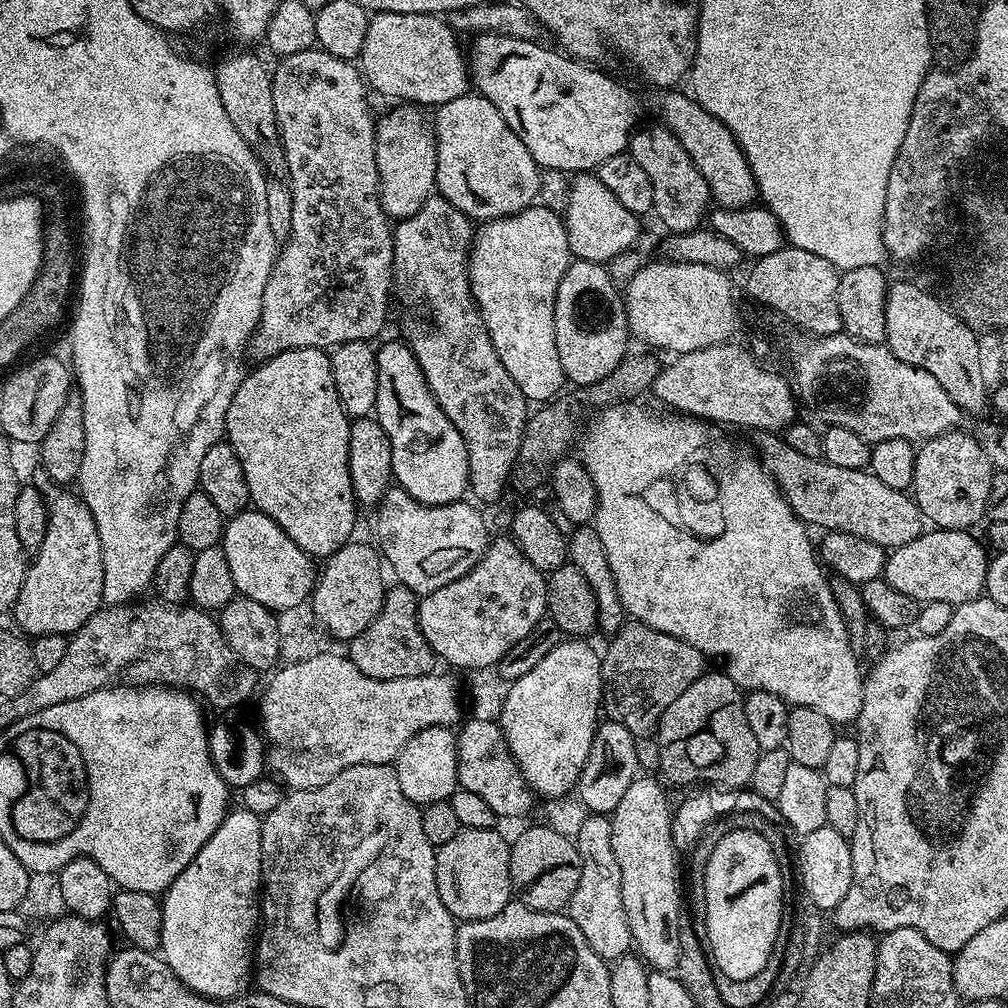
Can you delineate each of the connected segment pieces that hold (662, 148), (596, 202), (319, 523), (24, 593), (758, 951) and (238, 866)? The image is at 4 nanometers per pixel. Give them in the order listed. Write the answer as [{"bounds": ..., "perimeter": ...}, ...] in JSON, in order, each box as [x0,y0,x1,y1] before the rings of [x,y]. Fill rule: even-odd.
[{"bounds":[630,126,710,233],"perimeter":[[[660,126],[648,128],[645,132],[637,131],[630,141],[630,155],[650,177],[650,186],[654,186],[652,212],[668,227],[669,233],[692,232],[705,223],[710,212],[706,178],[671,132]]]},{"bounds":[562,174,641,265],"perimeter":[[[580,174],[571,181],[568,204],[562,213],[568,245],[577,260],[607,265],[618,254],[629,251],[640,236],[641,217],[636,216],[594,174]]]},{"bounds":[224,348,358,558],"perimeter":[[[299,348],[271,356],[270,359],[257,363],[255,367],[253,372],[251,369],[241,379],[238,390],[230,402],[230,410],[226,410],[224,419],[226,442],[238,454],[238,462],[242,462],[242,474],[246,474],[248,499],[254,505],[255,511],[264,512],[270,518],[274,518],[274,522],[278,522],[278,526],[282,526],[282,530],[286,530],[286,534],[290,534],[290,538],[294,538],[294,542],[298,542],[298,546],[306,555],[313,558],[333,556],[343,544],[349,543],[353,539],[352,527],[356,524],[358,505],[354,486],[350,482],[350,462],[348,461],[350,458],[350,430],[348,429],[350,417],[344,413],[344,407],[338,398],[338,390],[334,386],[332,357],[322,348]]]},{"bounds":[14,467,104,638],"perimeter":[[[44,467],[36,468],[30,484],[42,493],[44,501],[48,504],[48,525],[46,538],[42,538],[42,546],[34,553],[33,560],[36,561],[33,564],[31,561],[24,573],[24,585],[14,605],[14,617],[16,616],[17,622],[20,623],[19,631],[29,637],[35,638],[46,634],[68,636],[77,632],[104,604],[102,538],[98,538],[98,526],[94,522],[94,514],[90,514],[90,506],[86,506],[84,499],[75,491],[69,490],[63,484],[55,484],[50,474],[46,474]]]},{"bounds":[704,828,785,978],"perimeter":[[[733,828],[720,839],[718,846],[714,846],[714,854],[710,854],[704,871],[704,936],[715,971],[730,978],[754,978],[754,974],[764,969],[766,962],[777,951],[776,939],[780,936],[780,919],[784,916],[784,880],[785,873],[778,870],[770,842],[754,830]]]},{"bounds":[160,808,262,1000],"perimeter":[[[244,808],[238,809],[237,812],[236,809],[229,811],[222,826],[218,826],[218,830],[214,830],[214,834],[210,834],[210,842],[206,842],[206,846],[202,846],[202,850],[198,850],[198,854],[190,862],[190,866],[186,866],[186,870],[182,870],[182,874],[178,874],[178,878],[174,878],[174,882],[162,896],[162,942],[160,943],[162,959],[191,992],[197,992],[199,996],[209,996],[211,1000],[233,1000],[235,996],[241,995],[249,987],[250,977],[254,972],[254,941],[258,936],[258,897],[262,892],[260,878],[262,870],[261,823],[259,815],[255,816],[254,813],[247,812]]]}]

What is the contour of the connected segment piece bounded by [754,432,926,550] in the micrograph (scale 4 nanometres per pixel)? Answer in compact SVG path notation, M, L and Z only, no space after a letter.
M756 432L755 455L774 479L786 502L798 519L813 529L845 532L878 542L886 550L906 546L925 531L926 524L920 508L907 491L899 492L886 482L878 482L868 470L842 470L823 458L806 458L793 450L783 435L775 432Z

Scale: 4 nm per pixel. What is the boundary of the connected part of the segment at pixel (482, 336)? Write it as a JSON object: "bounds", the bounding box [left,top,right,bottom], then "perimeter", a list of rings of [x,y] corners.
{"bounds":[392,194,530,505],"perimeter":[[[433,194],[420,207],[418,214],[408,216],[395,225],[392,233],[392,275],[395,295],[400,295],[401,306],[409,312],[404,320],[406,343],[414,358],[418,358],[418,366],[422,366],[422,374],[438,406],[442,406],[442,414],[454,422],[454,430],[458,430],[458,434],[462,434],[462,442],[466,442],[468,487],[471,495],[476,495],[475,499],[484,505],[494,503],[513,479],[525,424],[530,417],[530,402],[522,390],[518,390],[518,382],[510,378],[506,366],[502,366],[502,358],[498,358],[498,350],[494,350],[490,342],[486,322],[476,305],[468,277],[468,253],[472,250],[473,235],[473,221],[462,214],[462,210],[446,202],[443,196]]]}

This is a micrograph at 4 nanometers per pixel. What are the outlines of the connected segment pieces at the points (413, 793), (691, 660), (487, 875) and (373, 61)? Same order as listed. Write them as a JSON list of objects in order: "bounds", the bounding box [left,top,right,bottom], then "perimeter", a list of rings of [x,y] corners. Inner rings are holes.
[{"bounds":[394,724,458,806],"perimeter":[[[443,724],[420,728],[418,734],[414,734],[414,738],[410,738],[410,742],[406,742],[406,746],[402,746],[396,755],[394,767],[402,794],[406,794],[406,798],[417,806],[450,799],[458,787],[456,732]]]},{"bounds":[600,622,706,737],"perimeter":[[[625,622],[611,637],[608,649],[603,649],[600,669],[605,672],[609,708],[603,715],[608,720],[624,724],[635,737],[651,737],[660,723],[660,716],[706,671],[706,658],[694,646],[662,634],[645,624]]]},{"bounds":[436,828,513,921],"perimeter":[[[461,828],[450,842],[439,845],[436,849],[436,881],[438,894],[442,894],[442,902],[446,902],[446,910],[455,916],[457,921],[481,920],[494,918],[494,914],[502,911],[513,895],[510,878],[510,844],[500,830],[487,828],[474,830]]]},{"bounds":[358,12,470,106],"perimeter":[[[378,12],[368,21],[366,42],[358,57],[360,75],[373,93],[393,96],[393,101],[409,102],[417,106],[439,106],[450,98],[464,96],[470,90],[470,64],[466,52],[460,49],[457,33],[448,26],[447,19],[427,12],[426,14],[402,14],[401,12]]]}]

